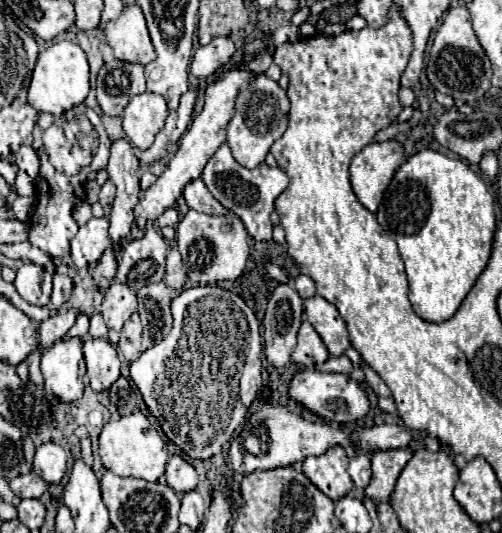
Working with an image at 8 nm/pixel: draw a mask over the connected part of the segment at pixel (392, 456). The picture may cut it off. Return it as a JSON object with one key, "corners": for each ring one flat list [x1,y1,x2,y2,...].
{"corners":[[402,448,402,450,388,450,388,452,376,452,372,454,372,480,368,488,364,490,368,498,372,500,384,500,392,494,394,484,406,462,412,458,414,450]]}

